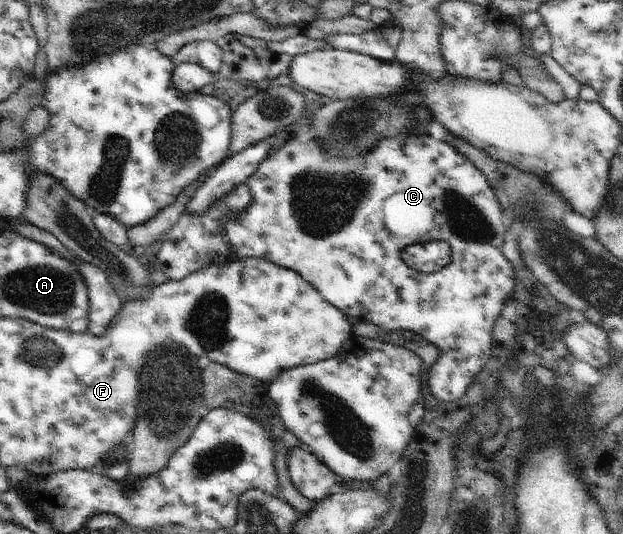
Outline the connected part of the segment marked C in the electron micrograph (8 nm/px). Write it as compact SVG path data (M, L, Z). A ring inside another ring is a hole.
M428 134L421 136L394 136L377 141L365 156L354 156L343 158L340 156L328 157L327 149L317 139L312 141L299 140L296 138L284 141L278 150L268 156L258 166L256 173L253 173L246 181L250 188L253 201L245 212L238 218L225 220L223 229L220 232L226 233L227 240L230 240L232 256L238 259L264 258L272 263L282 265L283 268L293 269L298 272L311 286L315 287L323 295L324 299L338 308L348 318L359 321L374 323L388 332L391 331L414 331L424 336L438 349L437 361L430 369L430 391L440 401L454 401L466 393L470 381L474 375L486 365L490 357L490 345L492 345L492 332L497 317L501 314L504 297L510 295L513 299L515 286L515 273L511 262L502 253L502 244L507 240L508 226L507 217L502 204L497 198L492 186L488 183L486 176L478 170L472 161L458 152L454 146L447 142L436 140ZM436 240L444 240L451 243L453 260L444 269L433 274L423 274L407 266L401 258L401 251L408 246L425 244Z

